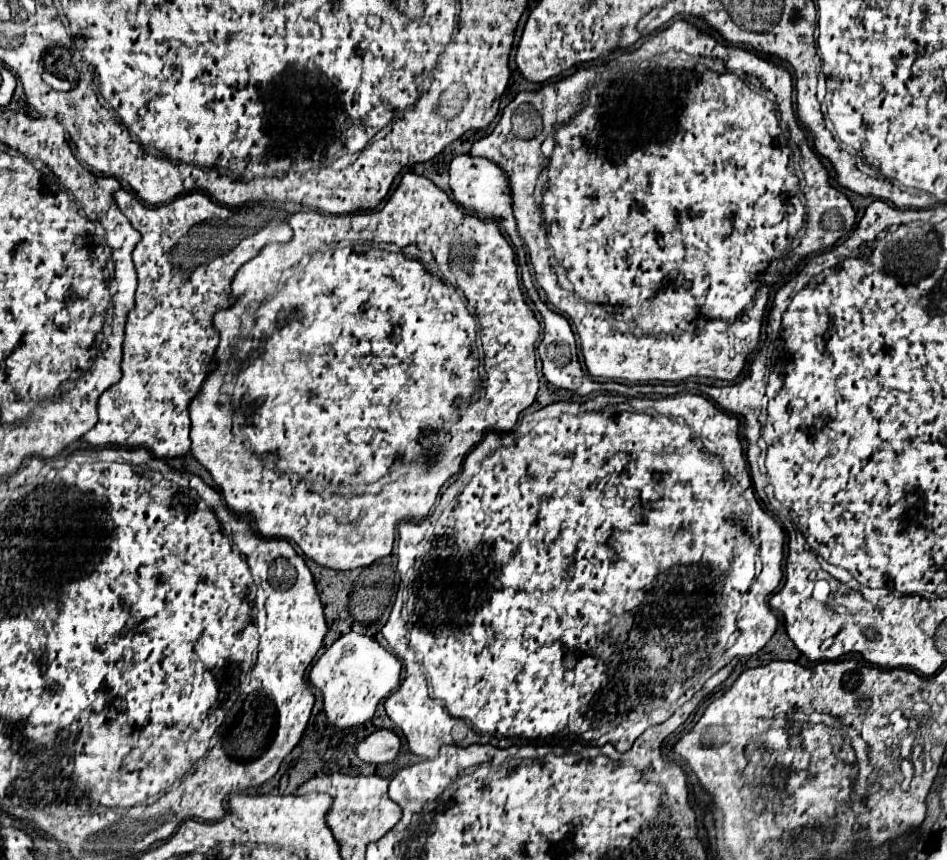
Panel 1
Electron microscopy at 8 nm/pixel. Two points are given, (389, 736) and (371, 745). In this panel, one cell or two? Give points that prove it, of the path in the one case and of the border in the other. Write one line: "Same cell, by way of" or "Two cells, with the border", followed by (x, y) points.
Same cell, by way of (380, 743)

